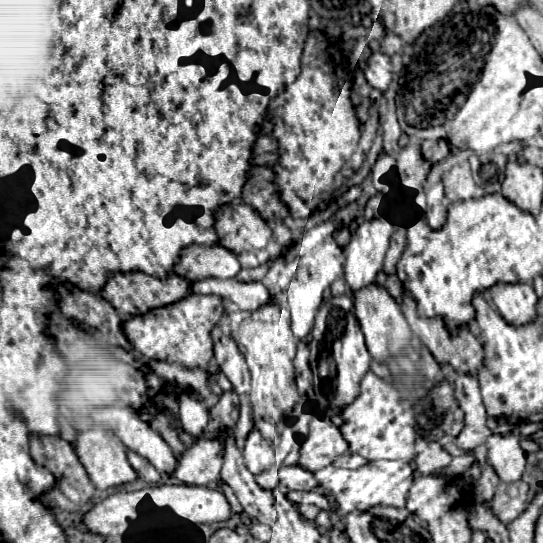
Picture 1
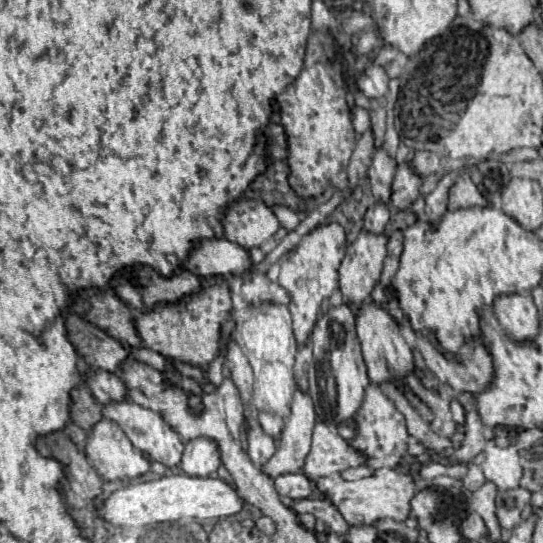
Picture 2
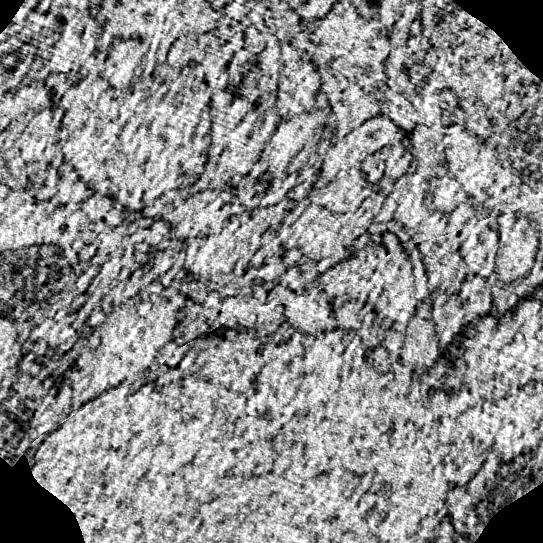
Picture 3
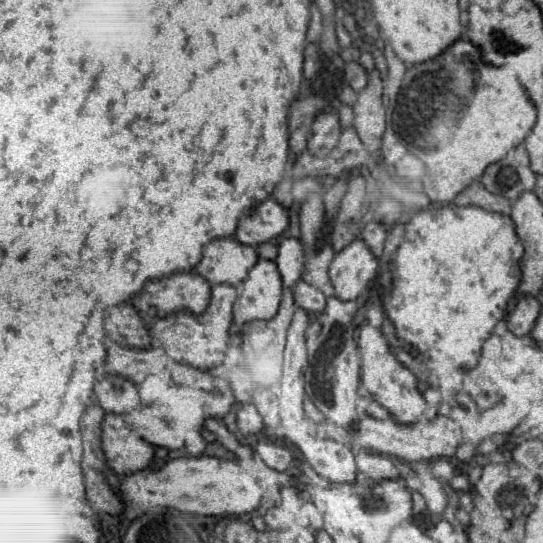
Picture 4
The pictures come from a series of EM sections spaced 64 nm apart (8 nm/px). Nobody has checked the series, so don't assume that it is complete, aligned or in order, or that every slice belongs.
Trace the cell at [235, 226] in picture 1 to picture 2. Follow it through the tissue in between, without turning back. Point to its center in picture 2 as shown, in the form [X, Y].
[248, 221]

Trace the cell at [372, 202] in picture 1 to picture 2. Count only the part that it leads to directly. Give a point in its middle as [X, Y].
[376, 219]

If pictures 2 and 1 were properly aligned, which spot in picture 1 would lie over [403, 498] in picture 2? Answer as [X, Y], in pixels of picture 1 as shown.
[405, 489]

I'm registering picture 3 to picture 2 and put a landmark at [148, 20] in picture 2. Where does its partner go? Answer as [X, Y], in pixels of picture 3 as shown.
[186, 532]

